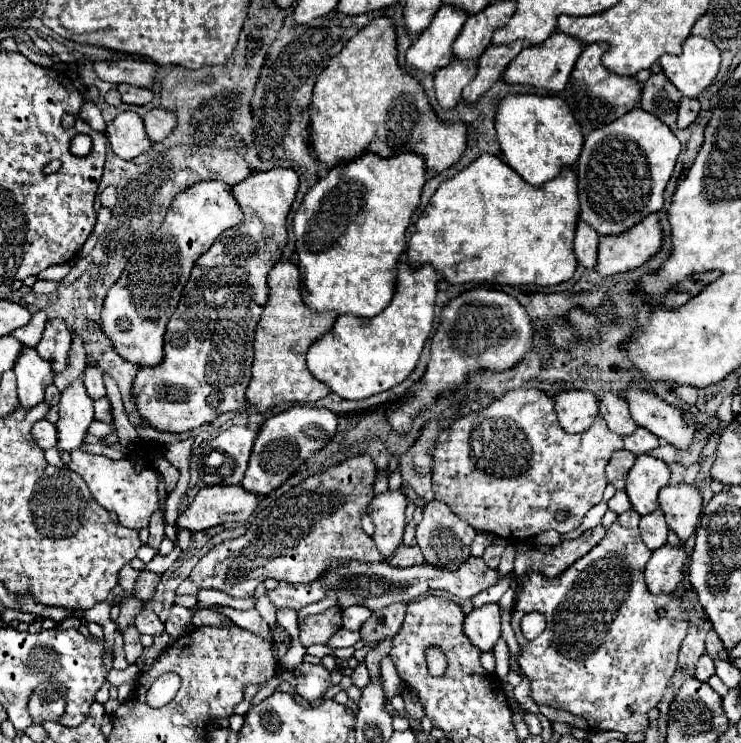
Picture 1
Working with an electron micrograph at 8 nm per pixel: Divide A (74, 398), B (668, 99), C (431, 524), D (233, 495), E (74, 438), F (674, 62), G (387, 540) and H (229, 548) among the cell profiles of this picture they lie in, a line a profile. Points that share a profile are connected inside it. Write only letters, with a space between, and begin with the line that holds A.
A E
B
C
D
F
G
H

